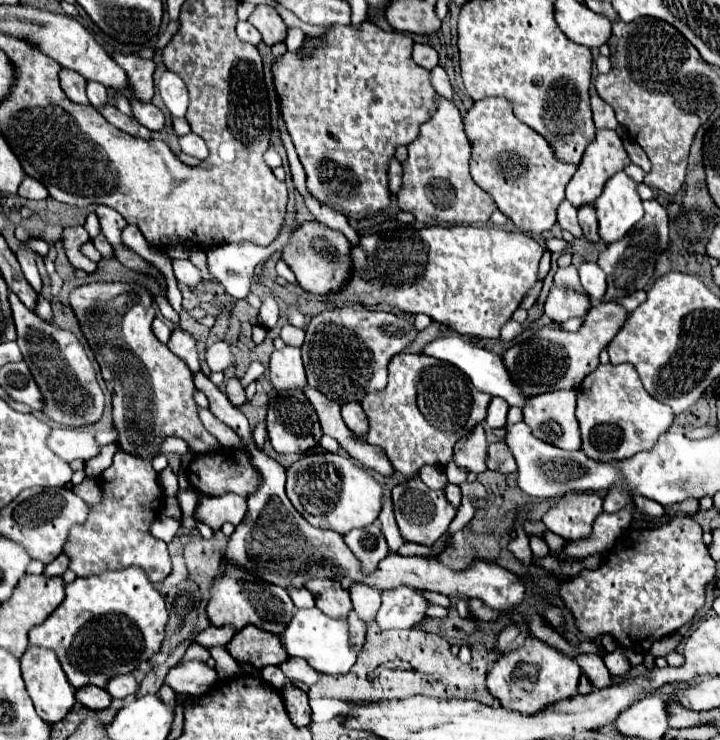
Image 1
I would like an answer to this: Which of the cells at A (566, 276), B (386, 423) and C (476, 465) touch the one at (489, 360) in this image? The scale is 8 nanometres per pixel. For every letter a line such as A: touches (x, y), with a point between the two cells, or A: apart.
A: apart
B: touches (460, 370)
C: apart

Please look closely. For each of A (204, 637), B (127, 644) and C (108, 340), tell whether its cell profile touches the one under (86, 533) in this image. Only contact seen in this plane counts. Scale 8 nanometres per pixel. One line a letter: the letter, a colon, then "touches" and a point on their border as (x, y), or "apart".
A: apart
B: touches (120, 569)
C: touches (134, 455)

